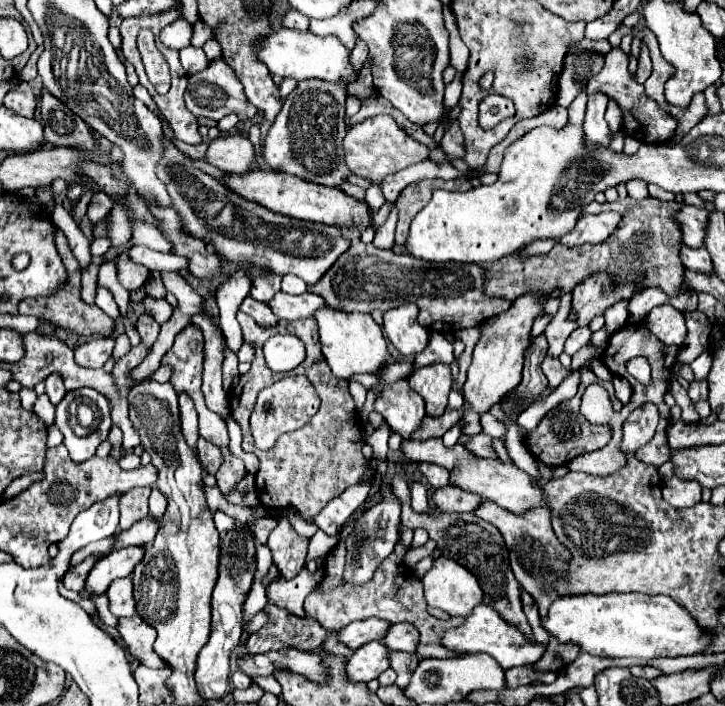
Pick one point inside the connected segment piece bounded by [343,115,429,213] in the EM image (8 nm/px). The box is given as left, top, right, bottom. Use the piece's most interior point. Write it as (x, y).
(377, 147)

